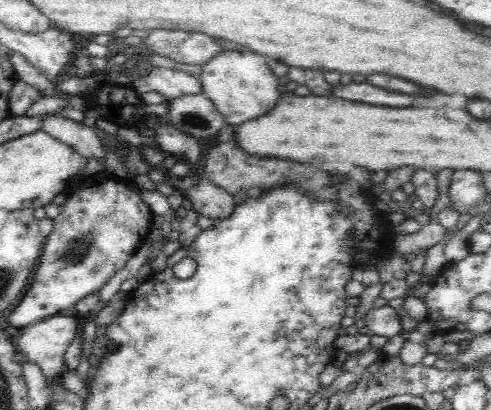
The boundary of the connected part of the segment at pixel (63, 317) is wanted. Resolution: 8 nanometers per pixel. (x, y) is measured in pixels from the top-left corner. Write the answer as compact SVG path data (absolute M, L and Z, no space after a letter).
M72 312L58 313L54 317L43 319L33 323L30 327L23 329L20 333L19 343L16 349L19 354L25 357L26 362L37 365L47 381L50 383L59 382L67 372L65 368L65 353L67 347L77 336L77 321Z

